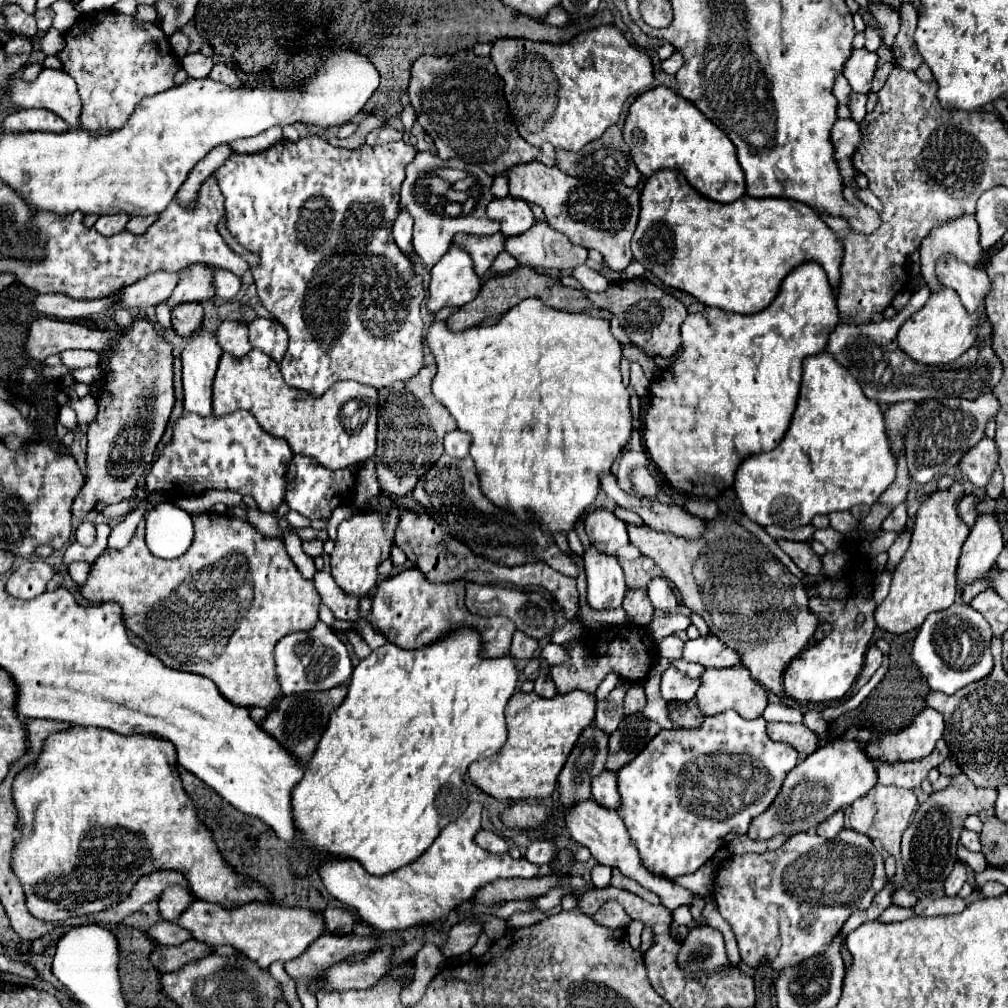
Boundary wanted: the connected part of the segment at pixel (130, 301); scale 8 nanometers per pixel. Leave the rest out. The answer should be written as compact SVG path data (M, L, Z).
M164 271L152 273L144 279L136 281L136 285L128 285L128 287L120 289L118 303L128 309L156 307L158 303L162 303L164 299L170 297L176 283L178 283L178 273L164 273Z

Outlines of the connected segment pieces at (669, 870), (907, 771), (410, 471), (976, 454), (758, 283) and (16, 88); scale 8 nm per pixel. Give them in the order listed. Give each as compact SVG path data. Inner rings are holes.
M722 711L704 719L704 725L696 733L684 733L684 729L660 731L636 761L624 765L618 771L618 789L622 795L620 817L624 819L628 833L644 861L644 865L666 879L678 875L690 875L714 853L728 845L738 835L746 835L752 817L762 815L782 789L784 777L796 767L798 753L788 743L774 743L766 737L766 721L762 717L746 721L736 711Z
M940 739L934 747L934 751L928 757L922 757L912 763L886 763L878 761L878 781L882 785L898 785L906 789L920 789L920 783L926 779L928 771L938 767L948 757L948 745L944 739Z
M436 365L422 367L412 379L378 391L378 449L372 461L376 463L380 487L390 495L410 495L420 477L440 459L444 435L456 429L456 419L432 395L430 383L436 371Z
M984 437L976 447L972 447L964 455L964 461L960 461L960 471L976 487L984 489L998 467L998 457L1000 457L998 445L992 439Z
M662 169L662 171L652 173L642 183L642 189L640 191L642 191L640 193L640 219L638 219L638 227L634 231L634 237L632 237L632 257L638 263L642 263L646 271L654 273L664 285L674 287L674 289L680 289L680 291L686 291L686 293L690 293L692 297L696 297L700 303L704 303L708 307L720 307L724 311L750 315L750 313L758 313L758 311L766 309L774 301L774 297L778 295L778 289L780 289L782 279L792 269L796 269L802 263L816 261L826 271L832 289L838 293L838 285L840 285L840 263L842 263L842 243L838 241L836 233L814 213L812 207L808 207L808 205L804 205L800 201L794 201L794 199L780 199L780 197L762 197L762 199L756 199L756 197L750 197L750 195L744 195L744 197L732 201L732 203L716 203L716 201L710 201L710 199L702 197L700 193L696 193L696 189L692 189L688 185L686 177L680 171L672 171L672 169Z
M42 69L36 81L24 83L22 79L12 77L10 81L12 105L20 109L44 107L60 115L70 127L78 125L82 103L78 97L76 81L66 71Z

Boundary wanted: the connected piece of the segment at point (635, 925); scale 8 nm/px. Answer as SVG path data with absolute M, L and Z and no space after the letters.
M632 921L628 925L628 935L630 935L630 945L634 949L640 949L640 935L642 935L642 927L640 927L640 921Z

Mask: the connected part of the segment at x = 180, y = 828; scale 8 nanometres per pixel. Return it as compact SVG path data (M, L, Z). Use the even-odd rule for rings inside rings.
M70 727L66 731L52 733L50 737L46 737L38 759L32 765L24 767L14 777L12 801L14 801L14 807L18 813L20 837L14 843L10 863L12 863L14 875L18 877L22 889L24 889L28 911L40 921L58 923L58 921L64 921L64 919L70 919L76 915L104 911L104 909L116 905L118 901L122 901L142 875L160 871L160 869L172 869L172 871L182 873L188 879L190 891L196 899L208 901L208 903L218 903L224 909L234 909L238 905L252 903L252 901L268 903L268 893L264 893L264 889L260 889L260 885L256 885L254 881L244 881L244 877L238 877L238 873L232 873L232 869L228 869L228 865L224 865L224 859L220 857L220 853L216 853L216 843L212 841L212 833L208 833L208 829L204 829L204 825L200 825L200 821L196 821L196 809L192 809L192 801L188 801L188 797L184 797L184 789L182 789L180 777L176 773L176 749L166 739L158 739L154 735L126 735L124 737L124 735L112 733L110 729L102 729L102 727Z

